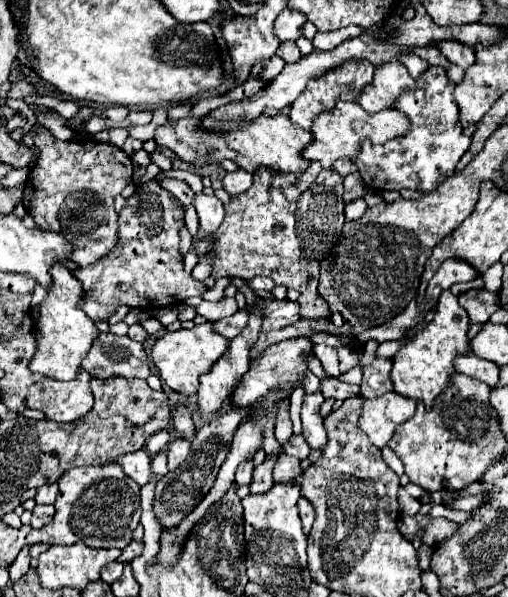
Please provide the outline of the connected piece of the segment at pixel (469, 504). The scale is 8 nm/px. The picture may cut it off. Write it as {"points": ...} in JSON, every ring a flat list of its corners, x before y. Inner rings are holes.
{"points":[[479,493,465,498,456,499,452,505,451,509,454,510,464,510,464,511,473,511,482,505,484,502,484,494]]}

